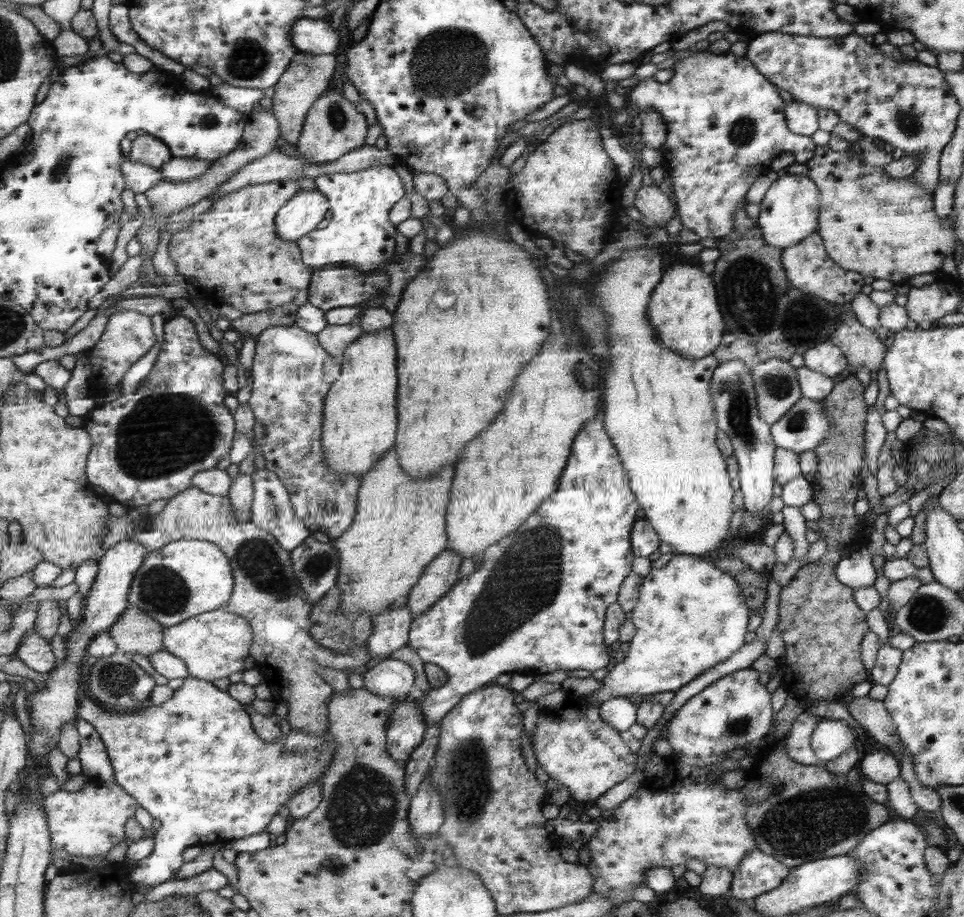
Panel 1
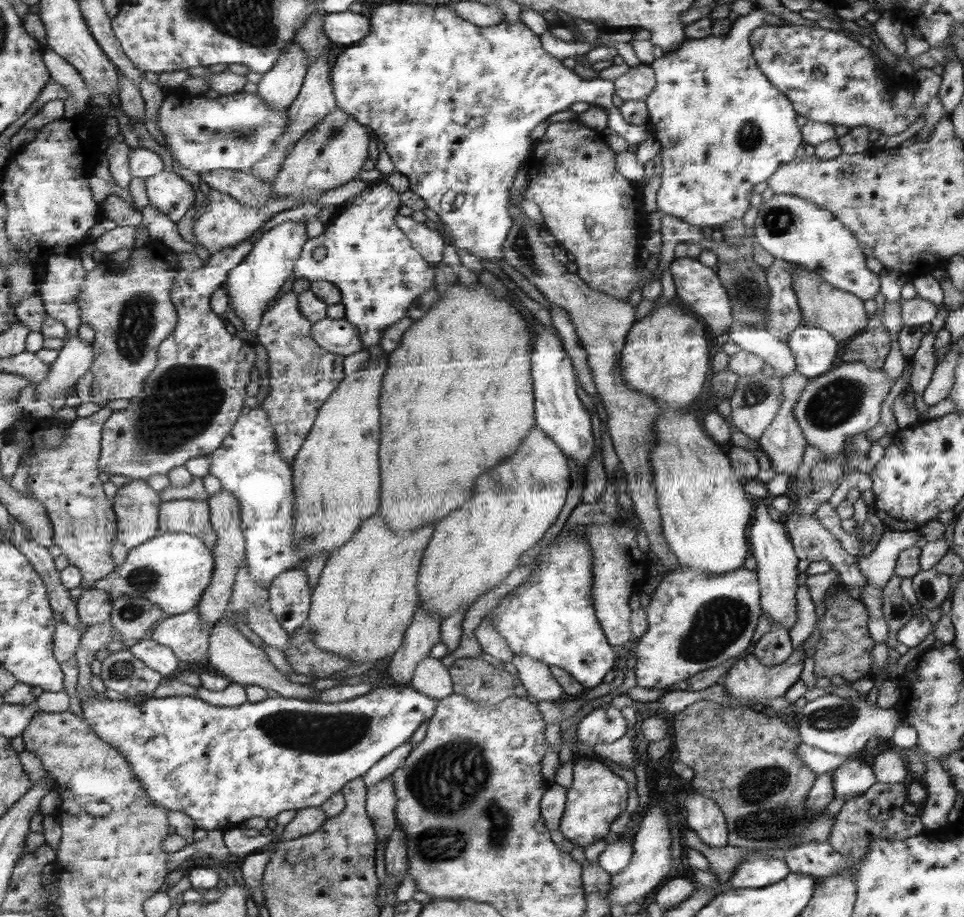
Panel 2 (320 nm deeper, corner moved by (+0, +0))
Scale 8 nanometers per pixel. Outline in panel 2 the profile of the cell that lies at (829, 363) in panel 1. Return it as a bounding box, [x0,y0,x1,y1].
[786,325,838,379]

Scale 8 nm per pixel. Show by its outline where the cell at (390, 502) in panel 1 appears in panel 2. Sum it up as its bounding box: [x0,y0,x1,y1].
[307,514,433,665]

